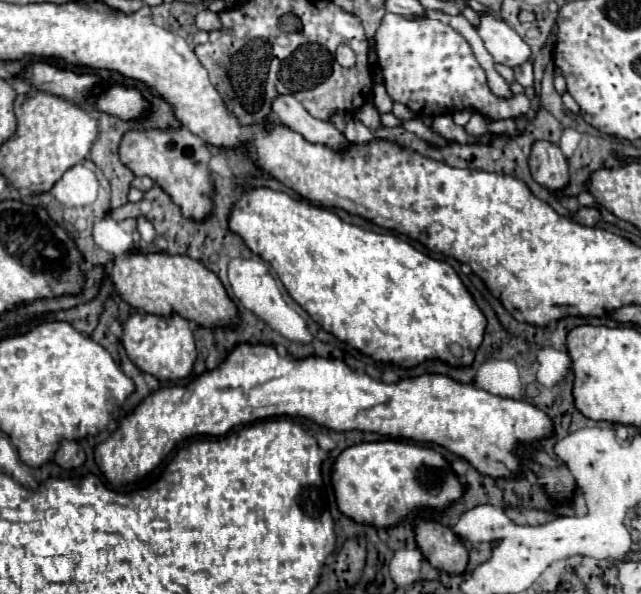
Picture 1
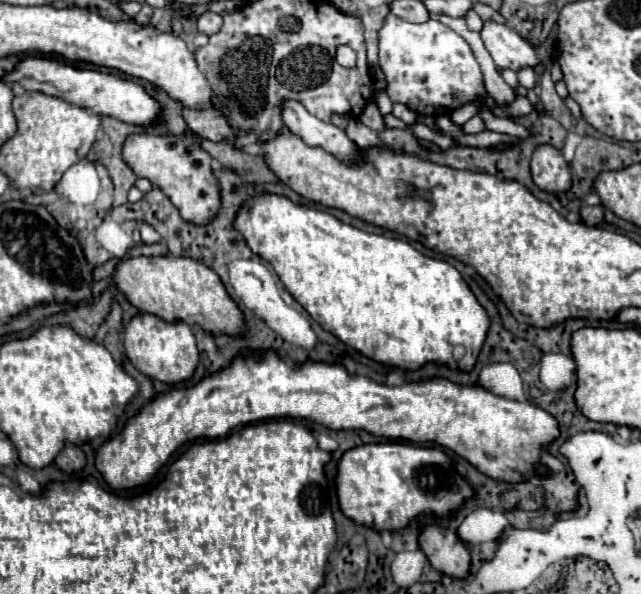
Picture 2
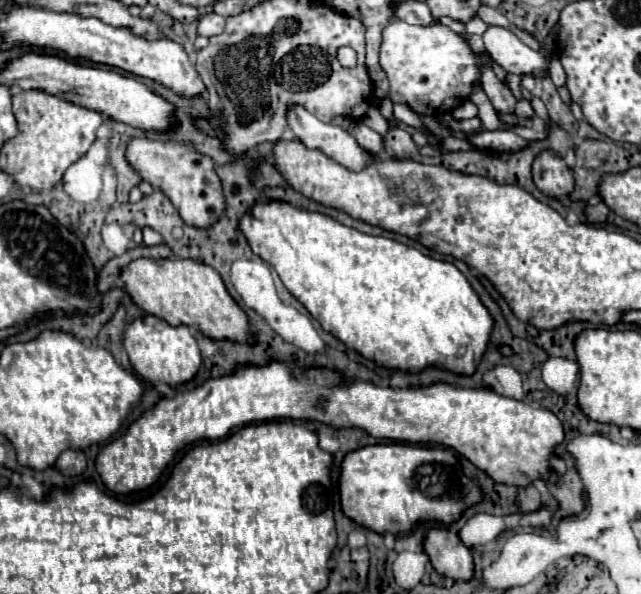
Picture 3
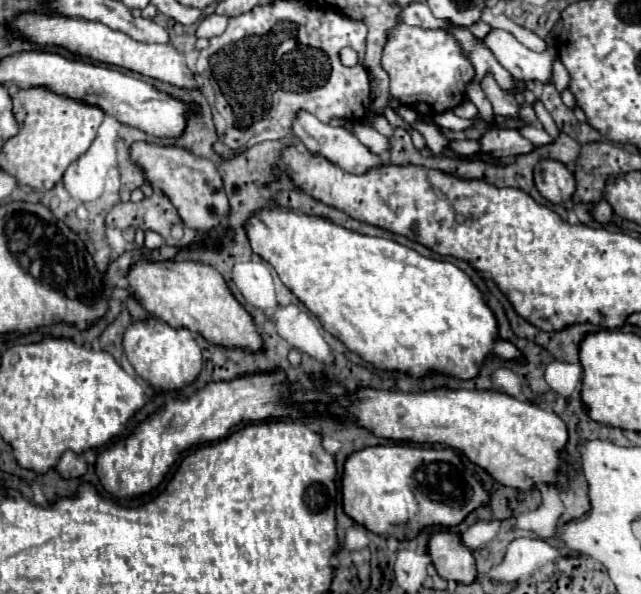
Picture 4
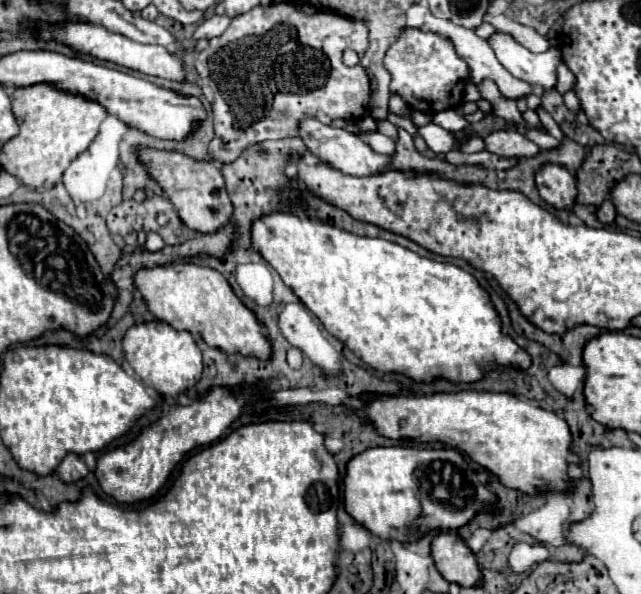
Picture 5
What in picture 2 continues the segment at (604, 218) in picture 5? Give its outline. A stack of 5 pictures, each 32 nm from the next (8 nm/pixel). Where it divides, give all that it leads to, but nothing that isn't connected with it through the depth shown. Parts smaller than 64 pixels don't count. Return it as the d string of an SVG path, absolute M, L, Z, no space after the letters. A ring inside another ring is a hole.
M602 204L600 206L582 206L580 218L582 218L582 222L586 222L590 226L596 226L598 222L604 220L604 206Z

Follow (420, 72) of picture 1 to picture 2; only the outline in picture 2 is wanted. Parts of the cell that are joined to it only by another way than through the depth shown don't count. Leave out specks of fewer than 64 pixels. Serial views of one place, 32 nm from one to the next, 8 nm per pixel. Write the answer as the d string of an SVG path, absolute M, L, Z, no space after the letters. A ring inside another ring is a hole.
M388 14L388 20L380 30L380 68L388 80L386 92L390 100L406 104L420 116L448 116L468 102L478 104L478 96L486 96L496 116L528 116L532 112L532 104L524 96L518 96L508 108L494 106L484 88L482 70L470 46L462 36L438 20L408 24L406 20Z

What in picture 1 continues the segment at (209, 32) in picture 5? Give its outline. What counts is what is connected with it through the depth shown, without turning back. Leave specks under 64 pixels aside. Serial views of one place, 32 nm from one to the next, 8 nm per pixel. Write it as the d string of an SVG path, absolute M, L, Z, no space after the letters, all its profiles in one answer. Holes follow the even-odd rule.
M204 10L196 16L196 26L198 30L204 30L204 32L212 32L212 30L220 30L220 18L216 12L210 12L210 10Z

